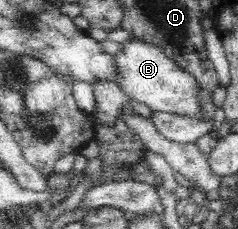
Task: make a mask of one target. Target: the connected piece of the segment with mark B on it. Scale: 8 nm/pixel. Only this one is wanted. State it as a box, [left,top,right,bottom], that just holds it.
[116,41,199,119]

